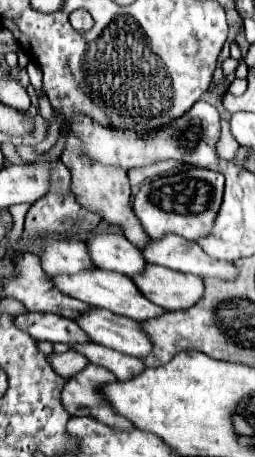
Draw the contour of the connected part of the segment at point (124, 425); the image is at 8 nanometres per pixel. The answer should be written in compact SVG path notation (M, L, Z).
M90 363L82 373L70 377L62 391L62 403L70 415L90 415L112 429L134 429L132 423L128 423L122 415L116 415L104 395L96 391L96 387L104 387L104 383L112 381L116 381L116 375Z

